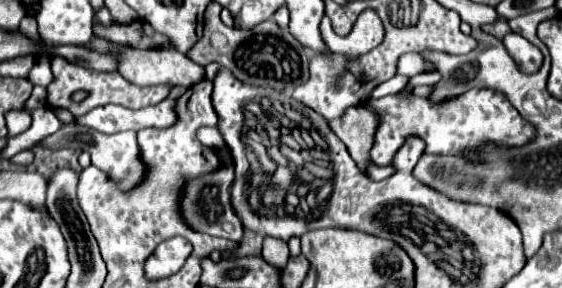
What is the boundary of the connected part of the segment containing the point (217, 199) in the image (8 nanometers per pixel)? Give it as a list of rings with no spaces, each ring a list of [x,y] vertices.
[[[220,167],[216,171],[210,171],[202,177],[196,177],[194,181],[186,181],[184,193],[180,199],[180,213],[184,221],[200,233],[208,233],[214,237],[224,237],[224,239],[242,239],[242,225],[240,219],[236,217],[234,209],[230,207],[230,183],[234,179],[234,167]]]

